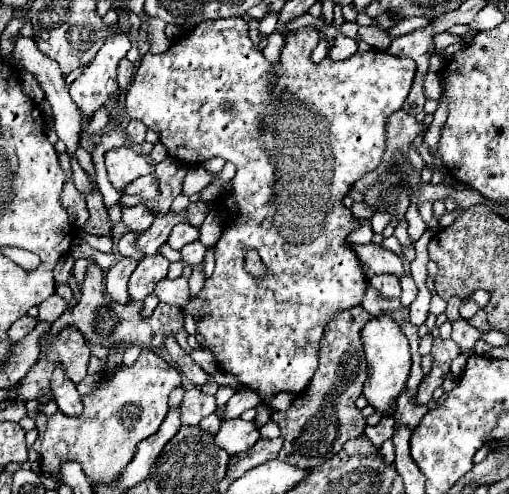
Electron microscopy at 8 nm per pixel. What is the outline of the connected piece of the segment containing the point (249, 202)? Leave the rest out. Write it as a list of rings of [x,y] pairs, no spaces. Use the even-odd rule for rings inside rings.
[[[241,17],[200,22],[200,26],[194,26],[164,54],[146,52],[124,98],[126,114],[154,130],[160,144],[164,144],[168,154],[176,160],[200,166],[208,158],[220,156],[238,168],[230,182],[232,192],[220,196],[220,206],[232,214],[234,220],[226,224],[214,246],[214,274],[206,278],[198,296],[188,302],[186,312],[190,316],[198,314],[198,334],[204,336],[212,348],[220,368],[232,372],[240,384],[254,390],[262,404],[268,404],[280,392],[300,394],[304,386],[308,386],[318,366],[318,344],[324,334],[324,324],[338,310],[358,306],[368,290],[368,278],[346,238],[354,230],[370,224],[370,220],[356,218],[342,200],[356,180],[380,166],[388,116],[402,108],[416,72],[416,64],[410,58],[398,58],[378,49],[358,52],[340,62],[324,58],[320,64],[314,64],[310,56],[318,38],[320,30],[314,26],[290,32],[280,60],[272,64],[250,39],[248,25]],[[276,110],[284,110],[288,118],[274,122],[276,118],[272,118],[272,114],[276,114]],[[312,114],[320,114],[320,118],[328,122],[328,150],[332,150],[332,182],[328,182],[324,202],[312,202],[312,198],[308,198],[308,186],[296,190],[296,182],[288,178],[288,166],[284,166],[280,154],[276,154],[280,134],[288,134],[300,118],[312,118]],[[264,122],[276,126],[276,138],[268,138]],[[250,248],[256,248],[268,266],[268,276],[262,278],[262,282],[256,282],[242,268],[242,256]]]

